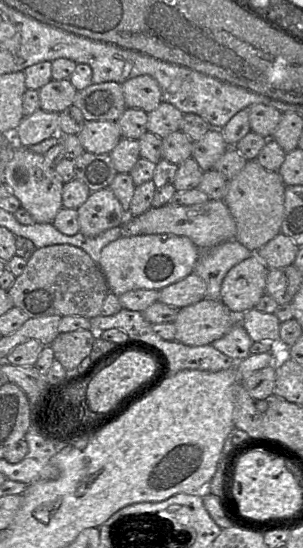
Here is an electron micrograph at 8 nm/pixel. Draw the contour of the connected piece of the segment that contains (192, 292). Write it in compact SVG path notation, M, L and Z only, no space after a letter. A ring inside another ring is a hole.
M194 272L158 291L159 302L179 309L206 298L206 284Z

